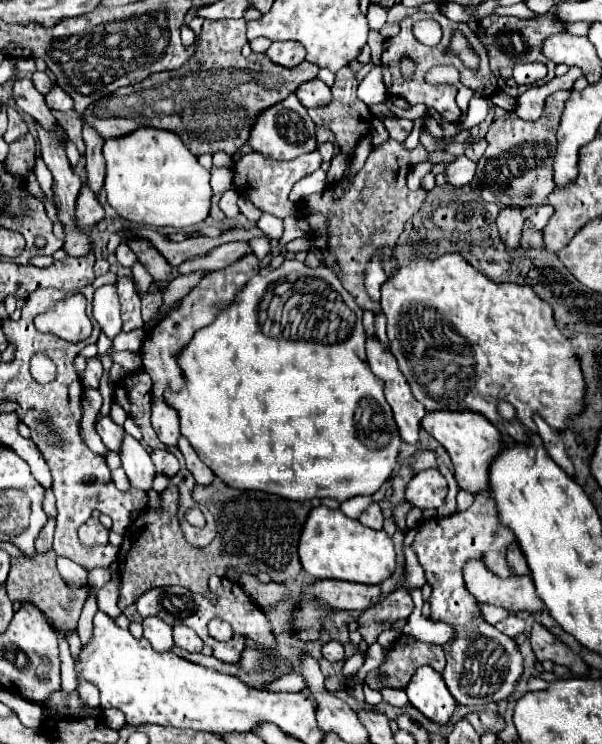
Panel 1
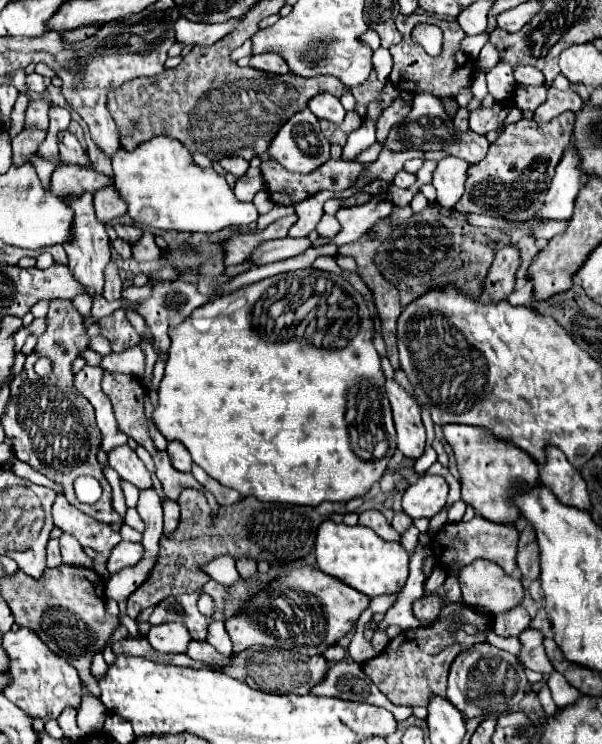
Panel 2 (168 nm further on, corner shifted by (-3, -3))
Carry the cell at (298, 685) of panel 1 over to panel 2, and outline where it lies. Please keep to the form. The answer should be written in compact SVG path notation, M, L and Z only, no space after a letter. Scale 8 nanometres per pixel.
M340 661L332 665L326 673L326 677L316 683L310 693L314 695L328 695L328 697L340 697L344 701L358 701L358 703L372 703L378 707L388 709L398 721L404 721L410 717L410 707L394 705L378 691L378 687L372 683L372 679L362 671L362 665L356 661Z

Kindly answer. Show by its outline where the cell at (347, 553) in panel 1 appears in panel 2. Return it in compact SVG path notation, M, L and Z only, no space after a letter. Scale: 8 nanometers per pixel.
M326 519L316 533L316 565L326 575L332 575L356 591L376 597L384 593L396 593L402 589L408 577L408 555L400 543L384 541L374 531L360 525L344 525Z

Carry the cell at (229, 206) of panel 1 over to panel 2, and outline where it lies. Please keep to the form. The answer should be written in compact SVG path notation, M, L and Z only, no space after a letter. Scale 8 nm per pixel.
M240 177L236 181L236 187L234 187L234 195L238 197L238 201L252 201L252 197L264 189L264 183L260 177L256 179L248 179L248 177Z

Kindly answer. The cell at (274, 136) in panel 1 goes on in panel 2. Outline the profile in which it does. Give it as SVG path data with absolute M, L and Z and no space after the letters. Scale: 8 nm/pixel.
M302 109L292 119L288 119L280 131L274 135L268 153L272 159L276 159L282 167L294 173L308 173L316 169L320 163L324 163L330 157L330 141L322 135L322 129L318 125L318 119L312 115L310 109Z

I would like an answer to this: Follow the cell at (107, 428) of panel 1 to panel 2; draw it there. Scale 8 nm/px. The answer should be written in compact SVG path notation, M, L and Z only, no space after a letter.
M128 445L114 447L108 453L108 465L112 469L116 469L122 479L134 483L138 489L152 487L152 479L150 479L150 473L148 473L146 465L140 461L136 451L130 449Z

